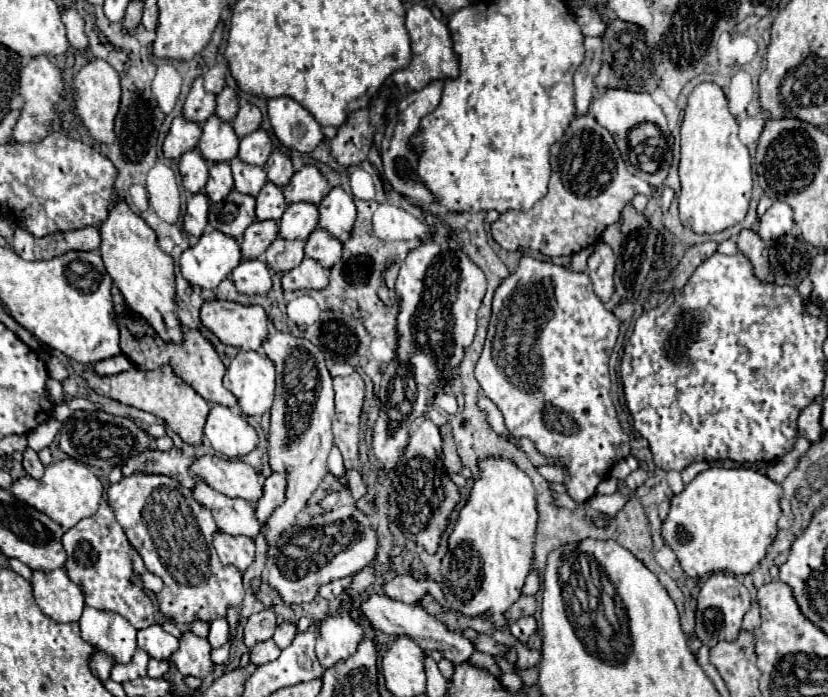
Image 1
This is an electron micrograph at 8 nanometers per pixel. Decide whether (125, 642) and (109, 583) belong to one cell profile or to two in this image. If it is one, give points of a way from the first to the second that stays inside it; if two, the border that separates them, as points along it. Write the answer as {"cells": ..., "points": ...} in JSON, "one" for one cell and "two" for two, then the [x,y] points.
{"cells":"two","points":[[86,605],[101,610],[117,612],[117,614],[121,614],[121,616],[124,616],[137,630]]}

